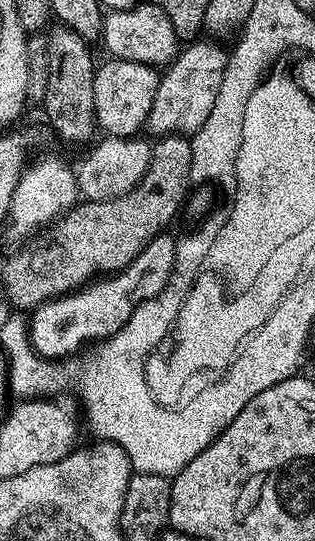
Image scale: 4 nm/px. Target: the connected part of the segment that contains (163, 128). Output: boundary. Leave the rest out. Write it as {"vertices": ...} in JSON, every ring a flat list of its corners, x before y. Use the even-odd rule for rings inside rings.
{"vertices":[[197,38,181,47,176,59,163,69,158,94,154,94,152,113,148,115,147,127,152,128,153,137,195,134,202,122,210,118,214,98,218,98,218,90,226,74,230,52,227,47,224,49,222,45,204,39]]}

